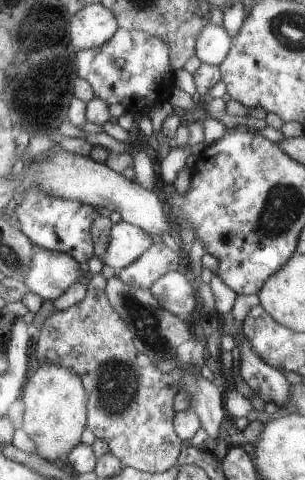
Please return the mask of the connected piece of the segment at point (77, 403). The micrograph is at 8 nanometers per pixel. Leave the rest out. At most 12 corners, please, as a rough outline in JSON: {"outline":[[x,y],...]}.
{"outline":[[39,364],[23,389],[22,429],[62,463],[89,416],[79,374]]}

